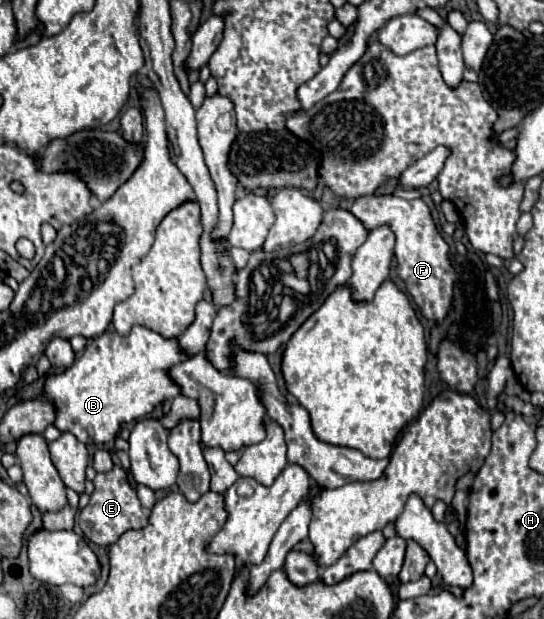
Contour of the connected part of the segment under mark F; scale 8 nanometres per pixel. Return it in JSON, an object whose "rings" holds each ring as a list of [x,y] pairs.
{"rings":[[[371,195],[357,197],[349,211],[363,223],[367,231],[387,225],[395,233],[395,259],[397,277],[405,283],[407,293],[413,297],[415,305],[421,309],[421,315],[429,321],[443,321],[449,313],[453,299],[455,269],[449,259],[449,245],[441,237],[429,207],[421,199],[401,199],[397,195]]]}

